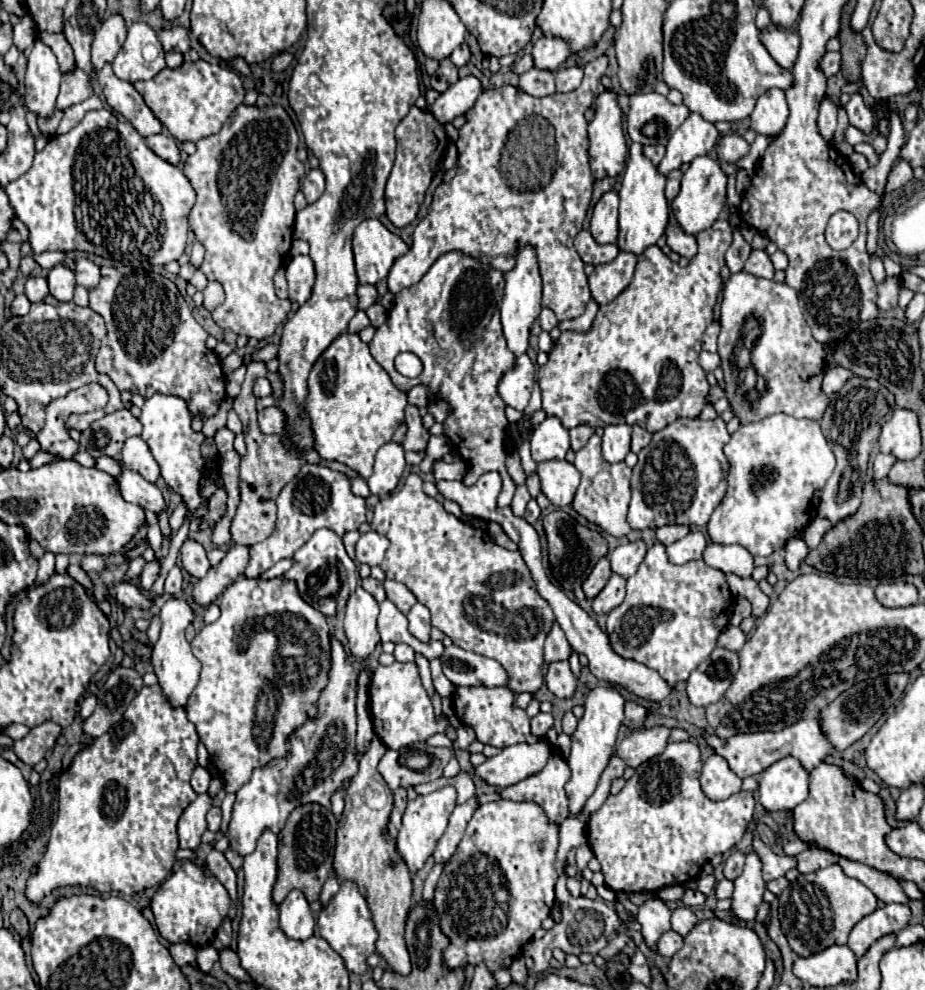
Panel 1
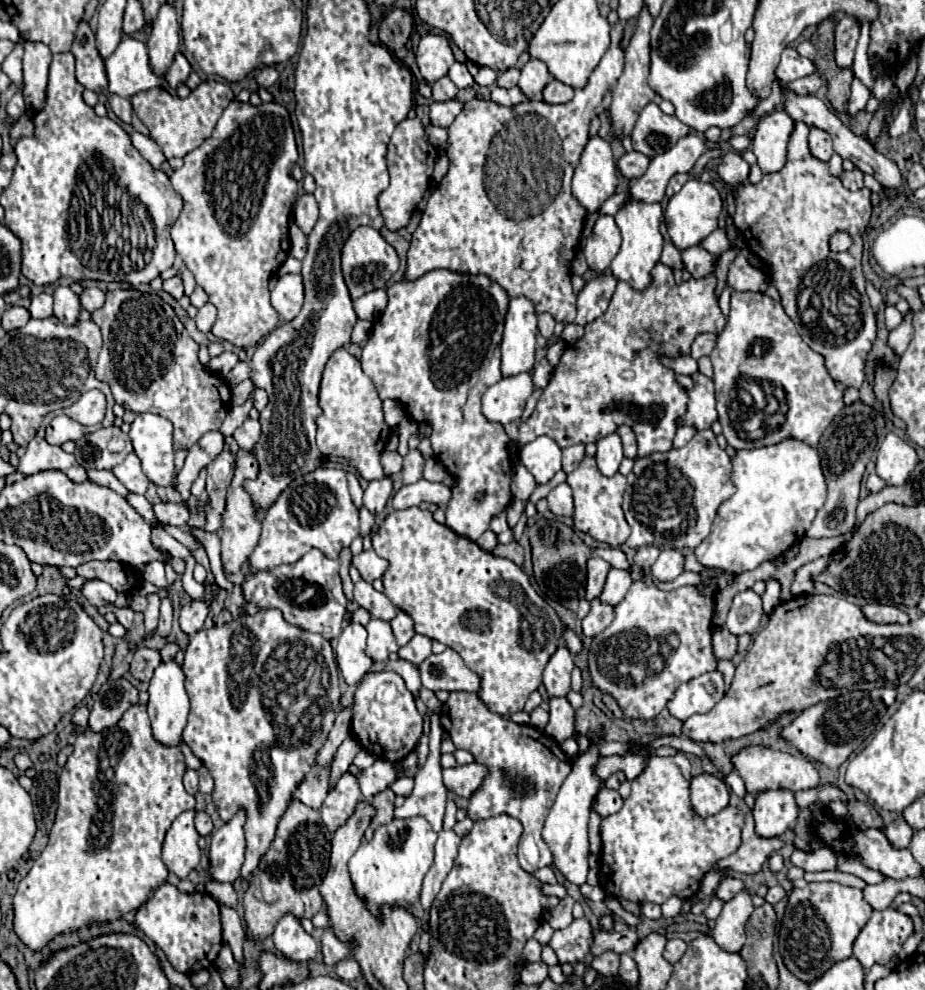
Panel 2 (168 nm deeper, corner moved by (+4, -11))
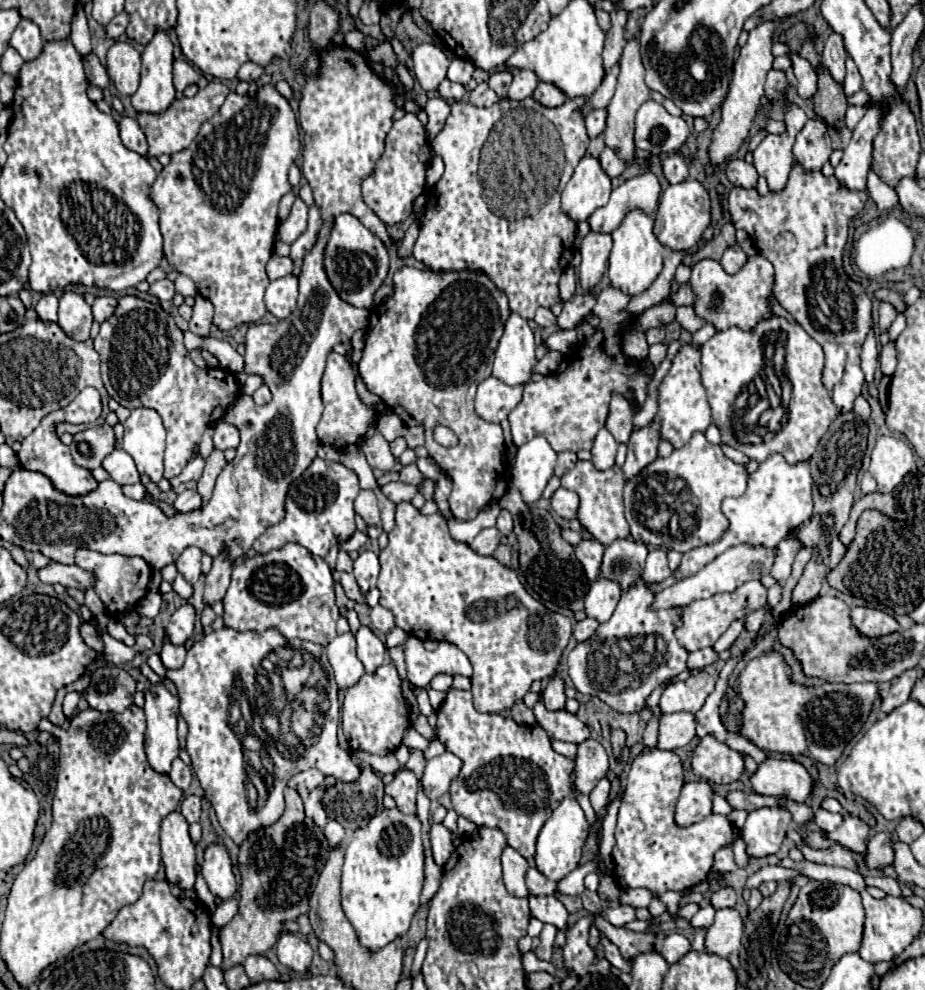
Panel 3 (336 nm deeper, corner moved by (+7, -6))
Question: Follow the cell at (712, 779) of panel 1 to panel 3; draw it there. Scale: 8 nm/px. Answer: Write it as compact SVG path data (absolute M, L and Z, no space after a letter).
M708 782L684 784L674 808L674 822L678 826L690 826L712 814L712 788Z

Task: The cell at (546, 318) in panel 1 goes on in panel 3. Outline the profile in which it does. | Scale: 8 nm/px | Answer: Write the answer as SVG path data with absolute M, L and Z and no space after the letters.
M540 308L540 310L536 310L536 318L534 318L534 322L536 322L538 326L546 328L546 326L556 324L556 316L552 314L550 308Z

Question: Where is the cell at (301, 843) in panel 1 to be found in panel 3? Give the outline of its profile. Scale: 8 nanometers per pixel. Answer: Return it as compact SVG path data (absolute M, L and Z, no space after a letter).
M286 788L284 798L286 798L286 810L278 818L278 822L274 822L272 826L266 826L264 834L262 834L262 828L254 830L240 844L240 854L238 854L238 872L242 876L240 902L238 902L236 916L230 920L230 924L226 924L220 930L220 944L222 944L222 952L224 952L224 962L222 962L220 970L228 970L236 964L244 964L246 956L250 956L250 954L264 954L266 950L270 950L276 944L278 934L282 932L284 920L296 920L300 914L308 912L308 898L310 898L312 882L314 882L314 878L320 876L320 872L328 860L326 836L304 814L304 804L302 804L302 798L298 796L298 792L294 788Z

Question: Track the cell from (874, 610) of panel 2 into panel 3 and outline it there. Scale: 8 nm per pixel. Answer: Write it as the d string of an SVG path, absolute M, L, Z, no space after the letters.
M854 608L852 626L866 638L878 638L892 632L900 632L900 624L892 616L874 608Z

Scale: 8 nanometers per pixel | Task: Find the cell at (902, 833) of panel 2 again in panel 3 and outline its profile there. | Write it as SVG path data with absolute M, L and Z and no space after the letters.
M878 832L874 838L870 838L866 852L864 852L864 866L870 870L884 870L892 864L892 834Z

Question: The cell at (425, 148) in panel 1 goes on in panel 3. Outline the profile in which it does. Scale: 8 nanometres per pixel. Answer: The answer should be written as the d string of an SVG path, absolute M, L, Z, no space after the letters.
M404 114L392 124L386 136L386 150L376 160L372 174L362 180L362 198L384 224L404 222L412 214L412 202L426 186L426 168L430 158L432 150L424 138L422 122L416 118L416 114Z

